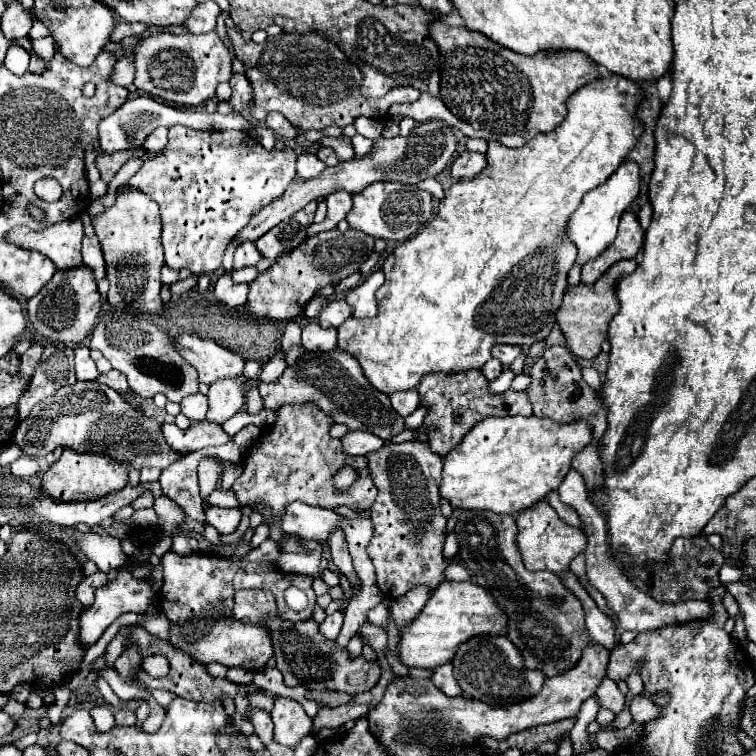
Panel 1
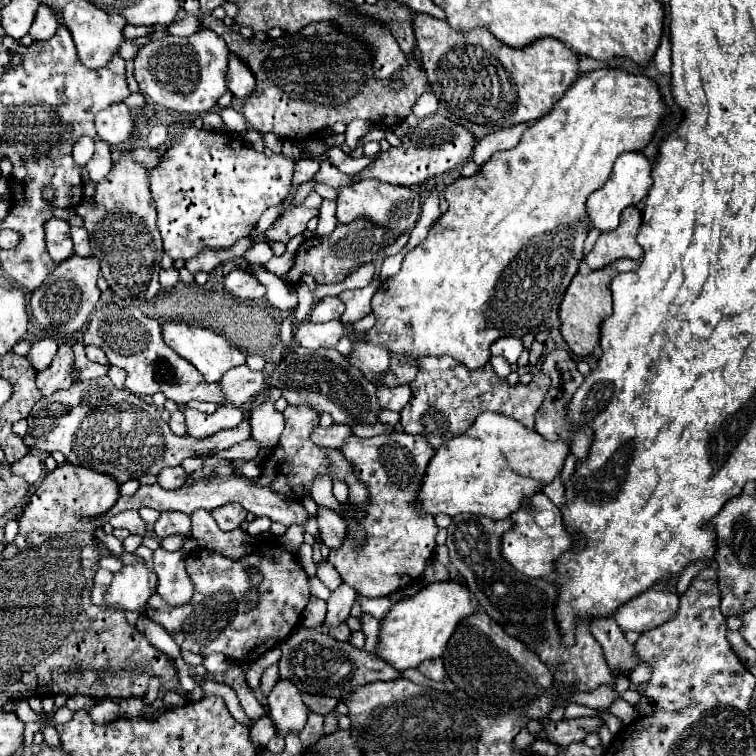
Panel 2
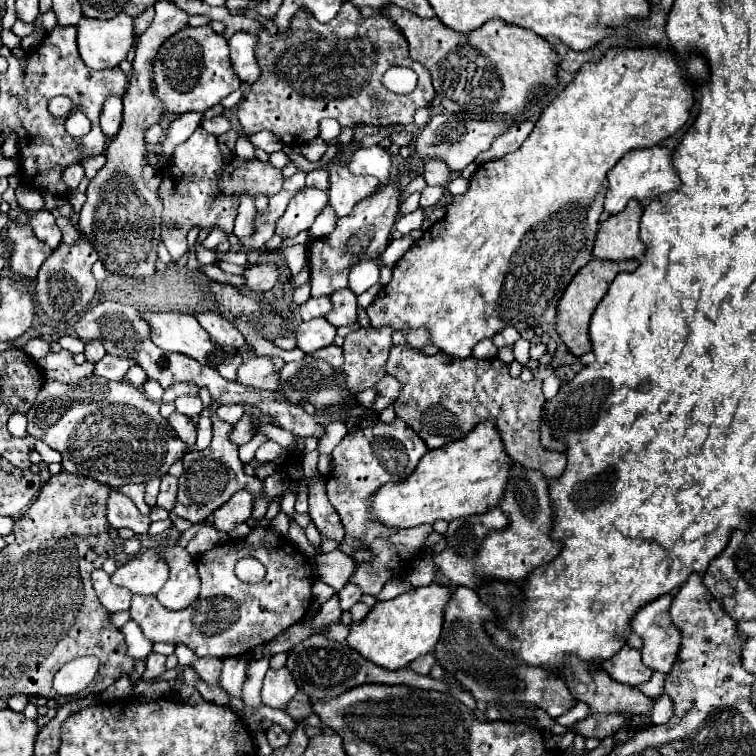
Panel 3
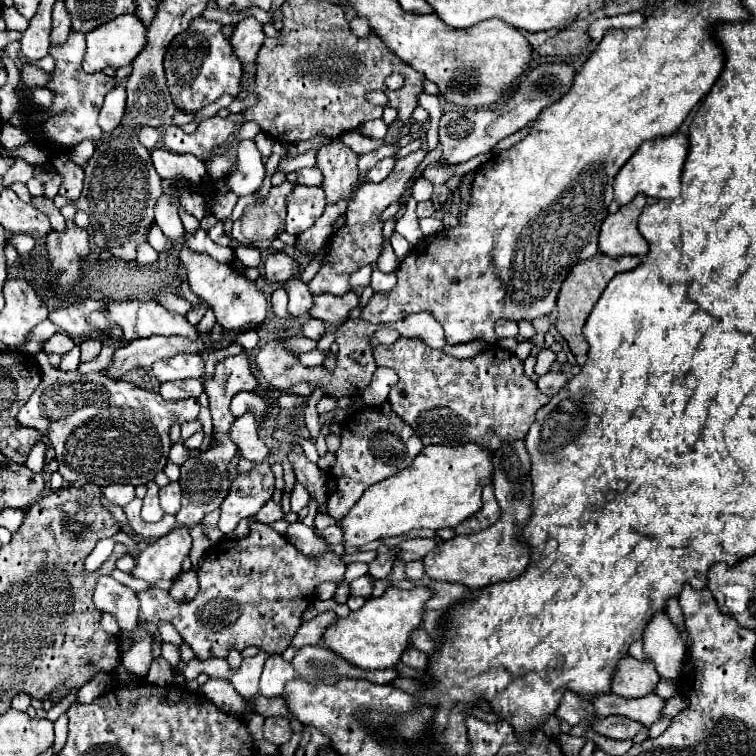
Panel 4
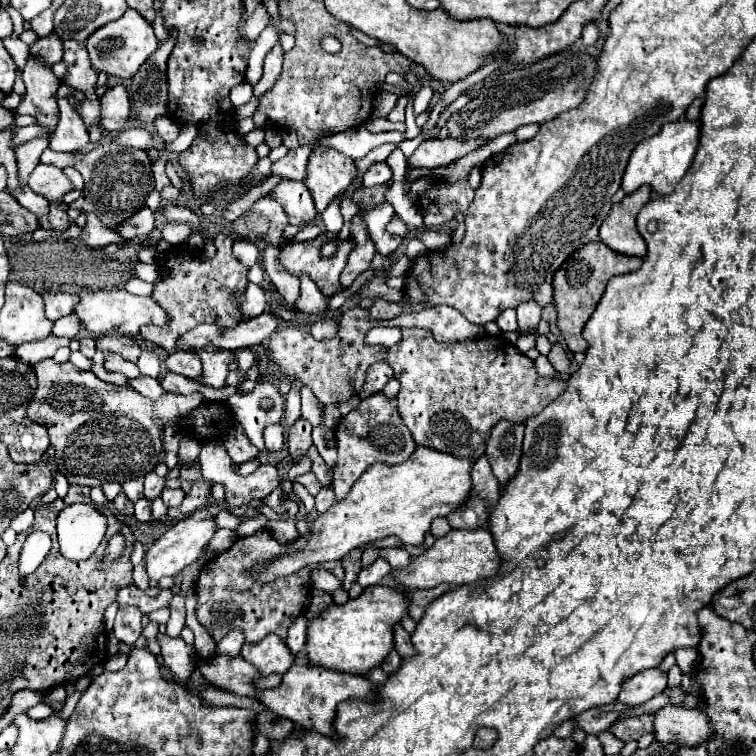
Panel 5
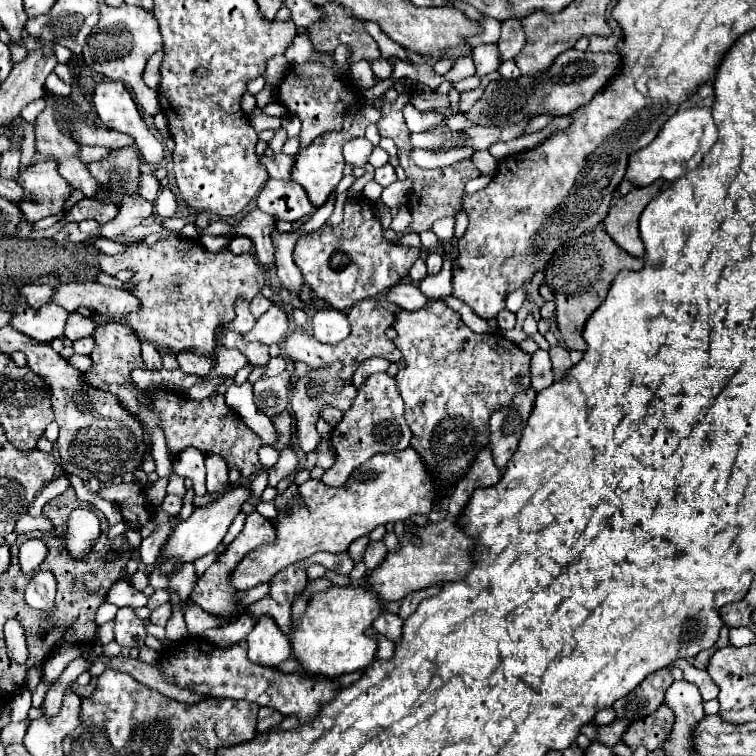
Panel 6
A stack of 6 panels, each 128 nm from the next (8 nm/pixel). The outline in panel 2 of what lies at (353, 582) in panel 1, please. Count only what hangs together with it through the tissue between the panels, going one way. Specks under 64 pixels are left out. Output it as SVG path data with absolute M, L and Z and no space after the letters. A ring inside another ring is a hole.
M320 508L316 514L318 526L320 526L320 538L330 550L338 550L342 546L342 540L346 536L344 520L330 508Z

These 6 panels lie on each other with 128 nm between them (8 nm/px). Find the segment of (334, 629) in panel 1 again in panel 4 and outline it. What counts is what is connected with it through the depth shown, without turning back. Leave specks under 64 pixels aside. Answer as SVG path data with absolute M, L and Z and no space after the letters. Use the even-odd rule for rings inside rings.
M362 576L350 584L350 596L362 596L368 598L372 592L372 580L370 576Z

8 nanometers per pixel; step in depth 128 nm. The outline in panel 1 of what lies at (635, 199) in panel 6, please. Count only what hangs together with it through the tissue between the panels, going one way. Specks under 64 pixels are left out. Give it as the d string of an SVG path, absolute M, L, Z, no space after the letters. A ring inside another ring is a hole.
M624 212L618 226L616 240L596 258L592 264L586 264L582 268L582 282L584 284L596 284L596 280L618 260L634 258L638 250L644 244L644 230L640 228L634 212Z

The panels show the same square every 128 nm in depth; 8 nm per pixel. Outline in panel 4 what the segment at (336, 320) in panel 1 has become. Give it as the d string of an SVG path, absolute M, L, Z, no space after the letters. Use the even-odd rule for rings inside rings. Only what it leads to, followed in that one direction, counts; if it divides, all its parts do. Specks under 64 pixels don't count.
M290 280L288 282L288 296L290 296L290 302L288 302L288 312L290 316L296 316L296 318L308 318L310 314L310 308L314 306L314 296L310 294L308 286L302 284L302 280Z

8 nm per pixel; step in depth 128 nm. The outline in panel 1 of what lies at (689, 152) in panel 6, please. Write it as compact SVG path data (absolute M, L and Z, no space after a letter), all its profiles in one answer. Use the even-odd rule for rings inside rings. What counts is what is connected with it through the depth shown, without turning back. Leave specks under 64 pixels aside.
M622 162L620 168L602 186L598 186L596 190L590 190L582 198L582 204L566 224L566 236L578 248L578 256L576 256L578 266L584 266L594 258L598 258L600 252L604 252L614 242L618 220L622 212L636 200L638 190L640 190L640 174L638 174L636 162Z

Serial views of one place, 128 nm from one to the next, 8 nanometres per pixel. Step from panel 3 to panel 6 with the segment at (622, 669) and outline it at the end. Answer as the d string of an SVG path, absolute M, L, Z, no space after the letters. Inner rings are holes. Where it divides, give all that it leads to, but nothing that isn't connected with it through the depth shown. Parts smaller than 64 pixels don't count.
M660 668L658 672L652 672L636 686L634 692L614 702L616 716L634 722L638 718L652 714L664 702L664 692L672 682L674 678L668 668Z

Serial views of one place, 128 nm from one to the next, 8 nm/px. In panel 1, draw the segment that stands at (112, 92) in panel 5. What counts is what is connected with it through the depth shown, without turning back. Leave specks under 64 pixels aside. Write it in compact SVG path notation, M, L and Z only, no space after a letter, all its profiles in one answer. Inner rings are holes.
M138 96L134 100L126 100L114 114L110 114L108 118L104 118L98 126L100 132L100 148L104 154L114 154L114 152L122 152L122 150L134 150L140 148L144 144L144 140L160 126L174 126L174 124L182 124L182 126L190 126L190 128L198 128L198 130L250 130L250 122L242 116L242 114L208 114L206 110L176 110L172 106L160 104L150 96Z

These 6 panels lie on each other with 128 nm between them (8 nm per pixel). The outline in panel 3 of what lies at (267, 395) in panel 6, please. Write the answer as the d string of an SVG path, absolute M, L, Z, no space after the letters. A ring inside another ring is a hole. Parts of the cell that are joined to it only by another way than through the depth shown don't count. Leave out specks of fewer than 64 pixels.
M232 404L232 406L220 406L220 408L218 408L218 418L234 426L234 424L242 418L242 408L240 408L238 404Z

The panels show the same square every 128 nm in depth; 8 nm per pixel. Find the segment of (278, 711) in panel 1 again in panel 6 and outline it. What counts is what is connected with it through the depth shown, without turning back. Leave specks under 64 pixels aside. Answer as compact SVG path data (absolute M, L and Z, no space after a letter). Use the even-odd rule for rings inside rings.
M262 616L248 634L248 660L276 668L292 656L292 644L270 616Z

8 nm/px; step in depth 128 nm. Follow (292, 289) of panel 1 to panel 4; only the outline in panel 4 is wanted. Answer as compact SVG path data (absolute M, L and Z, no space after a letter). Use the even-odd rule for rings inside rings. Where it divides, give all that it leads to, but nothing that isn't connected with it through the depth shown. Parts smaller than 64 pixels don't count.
M418 150L418 152L412 152L408 154L406 158L400 158L396 160L396 166L394 170L390 172L388 178L384 178L382 182L378 184L372 184L372 182L364 182L358 190L356 190L356 196L348 202L348 210L346 210L346 224L334 232L330 236L330 246L328 246L328 252L324 256L324 262L322 262L322 268L318 270L318 274L314 276L314 280L308 284L310 292L312 294L324 294L324 292L330 292L334 296L342 296L344 292L350 290L348 286L348 278L352 272L356 272L358 268L366 266L366 264L372 264L378 260L378 256L382 254L382 248L384 248L384 238L382 238L382 226L384 222L380 220L382 212L392 204L396 202L404 190L406 190L406 182L412 178L416 166L420 164L420 160L426 156L424 150Z

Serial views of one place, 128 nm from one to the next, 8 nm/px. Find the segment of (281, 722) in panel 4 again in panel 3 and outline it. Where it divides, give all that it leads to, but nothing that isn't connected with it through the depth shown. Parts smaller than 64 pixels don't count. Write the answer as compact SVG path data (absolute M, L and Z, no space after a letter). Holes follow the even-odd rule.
M272 724L272 726L268 728L268 742L270 742L270 746L272 746L274 750L286 746L288 740L290 740L290 734L286 734L278 724Z

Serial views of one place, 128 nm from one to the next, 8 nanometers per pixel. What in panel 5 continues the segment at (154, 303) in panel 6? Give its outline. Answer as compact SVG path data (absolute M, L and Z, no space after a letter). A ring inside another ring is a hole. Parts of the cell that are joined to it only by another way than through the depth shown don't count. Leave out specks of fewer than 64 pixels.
M216 234L214 242L218 252L210 260L192 256L192 252L182 246L174 246L174 250L164 256L164 278L154 286L152 298L168 312L168 316L172 316L172 324L164 328L144 328L144 332L140 332L144 340L172 352L178 336L198 324L236 324L240 320L240 312L236 312L236 304L232 304L232 296L228 296L228 292L244 292L248 284L248 268L234 258L230 236ZM204 348L196 350L204 364L204 384L212 388L224 388L226 386L226 376L230 372L230 364L236 362L236 354L228 350L218 350L218 348Z

